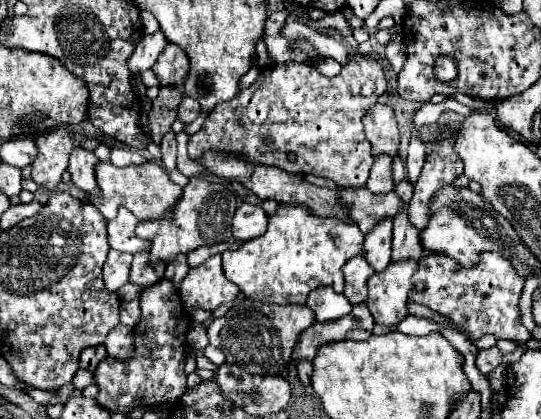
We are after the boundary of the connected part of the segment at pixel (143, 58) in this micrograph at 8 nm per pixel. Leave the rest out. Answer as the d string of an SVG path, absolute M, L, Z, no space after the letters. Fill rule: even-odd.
M161 30L155 34L145 34L137 42L137 48L135 48L133 56L129 58L129 70L133 70L133 74L141 74L141 72L149 70L165 46L167 46L167 42L165 42L165 36L161 34Z

